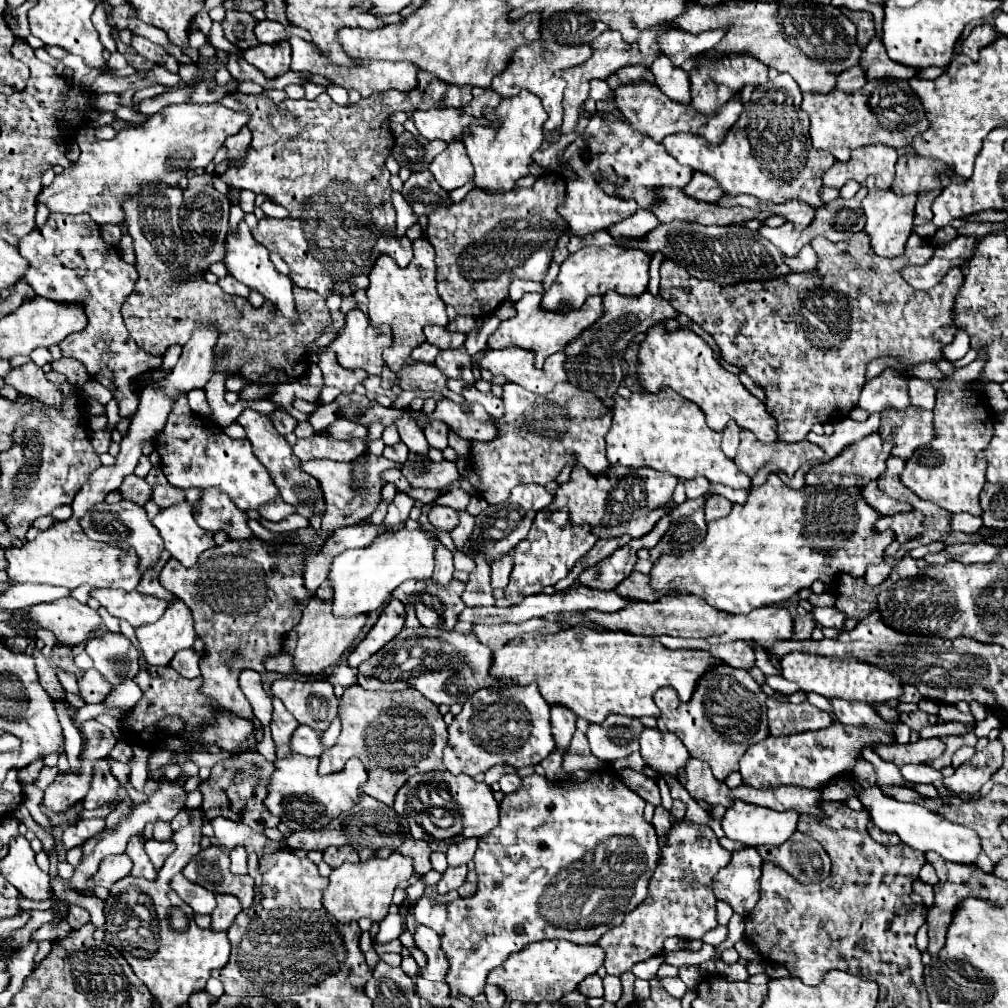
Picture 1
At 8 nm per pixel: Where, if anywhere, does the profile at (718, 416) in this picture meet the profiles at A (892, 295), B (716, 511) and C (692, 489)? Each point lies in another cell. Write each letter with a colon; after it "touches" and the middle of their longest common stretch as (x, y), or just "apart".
A: touches (773, 418)
B: apart
C: apart

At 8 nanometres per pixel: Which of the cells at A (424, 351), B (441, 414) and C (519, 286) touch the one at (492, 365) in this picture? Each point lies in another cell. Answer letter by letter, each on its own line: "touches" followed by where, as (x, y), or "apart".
A: apart
B: apart
C: apart

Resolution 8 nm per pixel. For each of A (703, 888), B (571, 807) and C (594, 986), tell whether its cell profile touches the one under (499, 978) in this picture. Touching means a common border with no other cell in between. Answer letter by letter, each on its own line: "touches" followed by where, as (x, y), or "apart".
A: touches (603, 952)
B: touches (536, 942)
C: touches (584, 978)

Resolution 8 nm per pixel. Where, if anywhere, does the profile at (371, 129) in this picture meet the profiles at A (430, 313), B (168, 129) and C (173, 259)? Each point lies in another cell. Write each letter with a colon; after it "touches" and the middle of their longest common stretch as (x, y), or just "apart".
A: touches (392, 259)
B: touches (236, 110)
C: touches (310, 289)

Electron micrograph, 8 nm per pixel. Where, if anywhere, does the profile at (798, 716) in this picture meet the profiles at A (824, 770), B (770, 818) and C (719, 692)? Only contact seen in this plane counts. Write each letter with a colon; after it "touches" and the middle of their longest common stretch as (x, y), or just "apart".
A: touches (800, 731)
B: apart
C: touches (767, 716)

